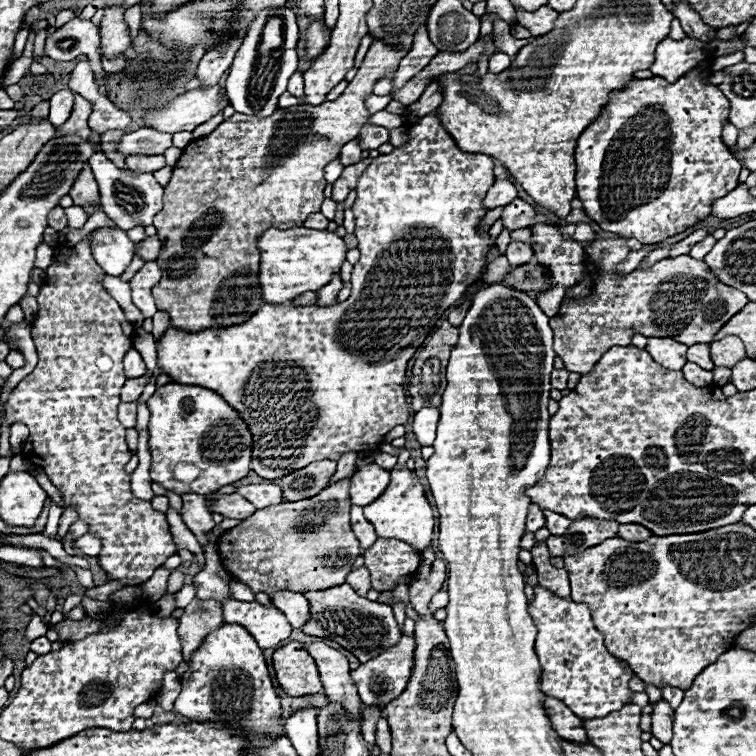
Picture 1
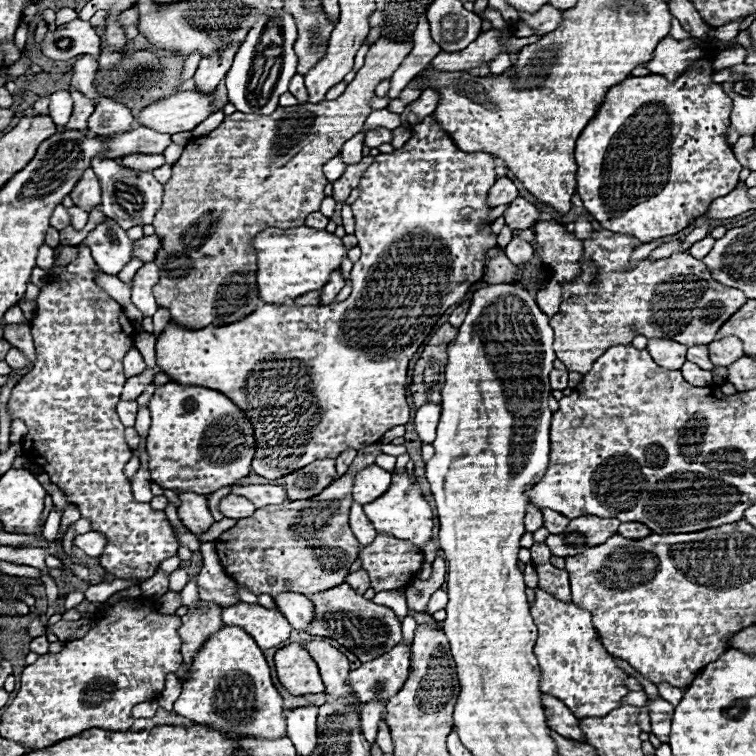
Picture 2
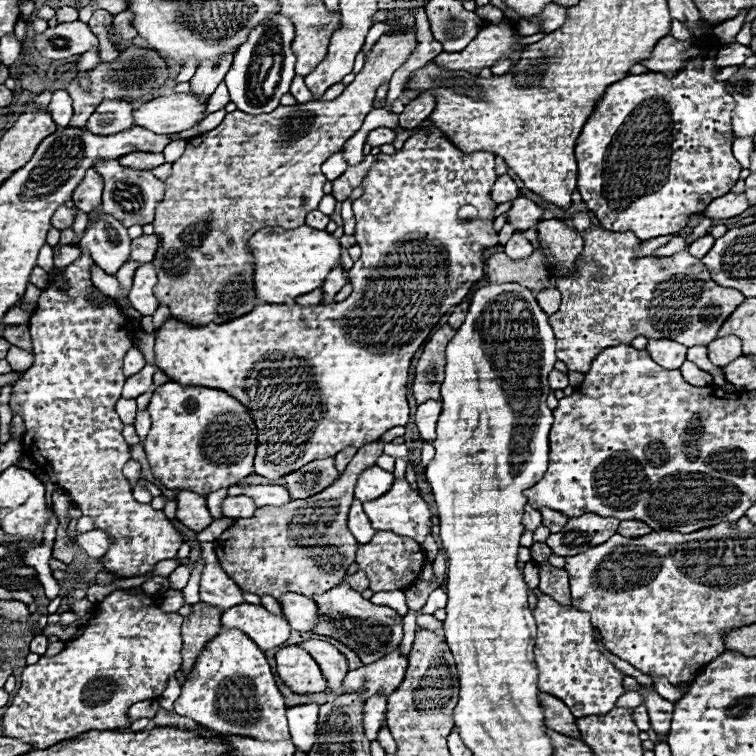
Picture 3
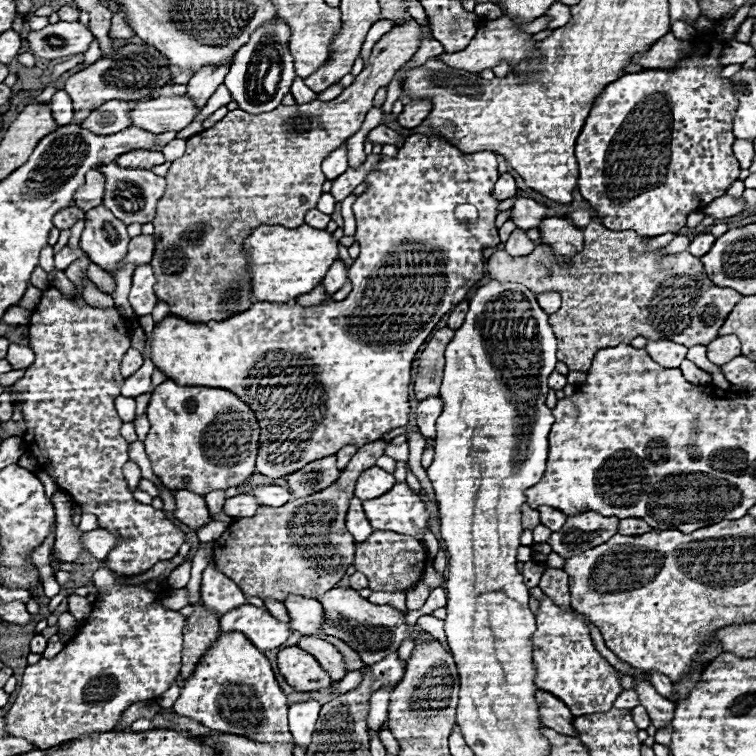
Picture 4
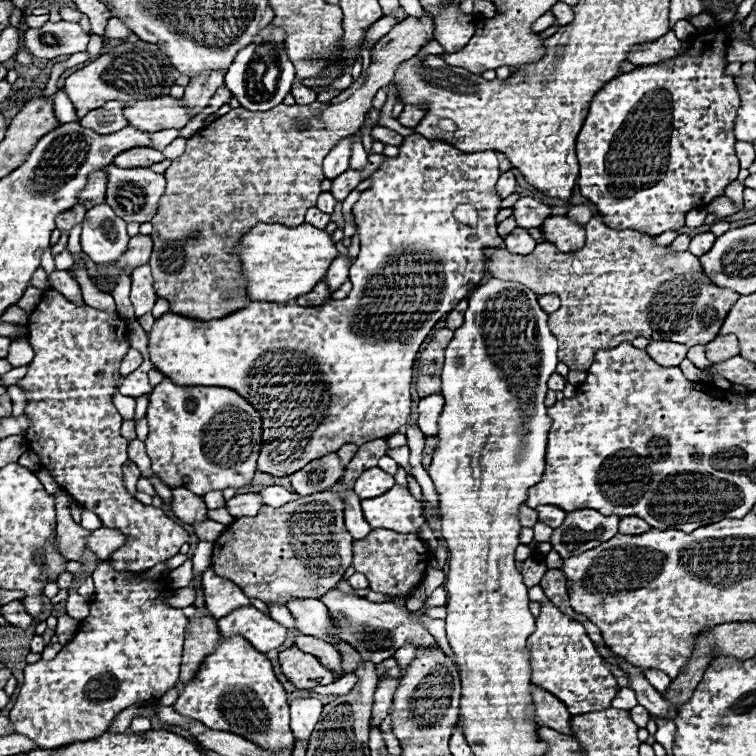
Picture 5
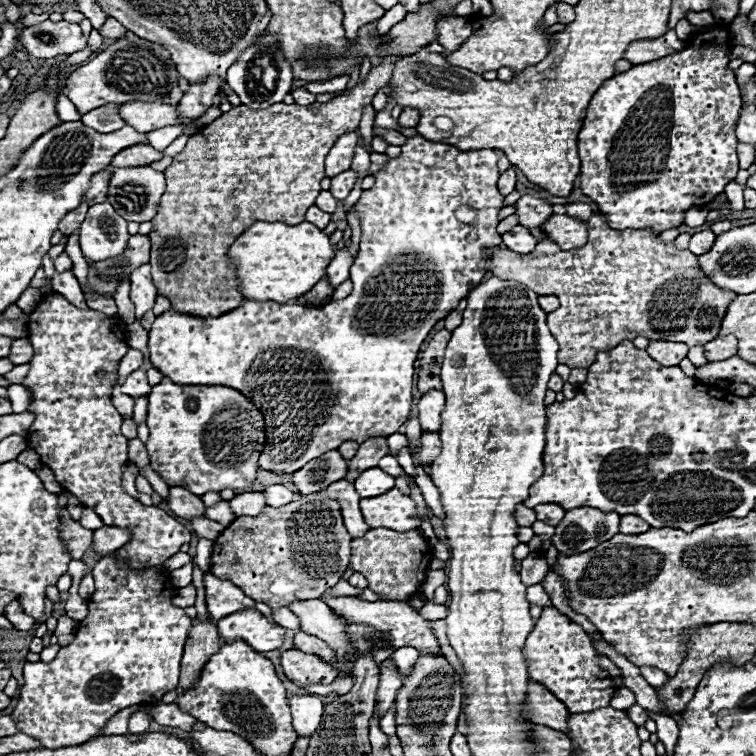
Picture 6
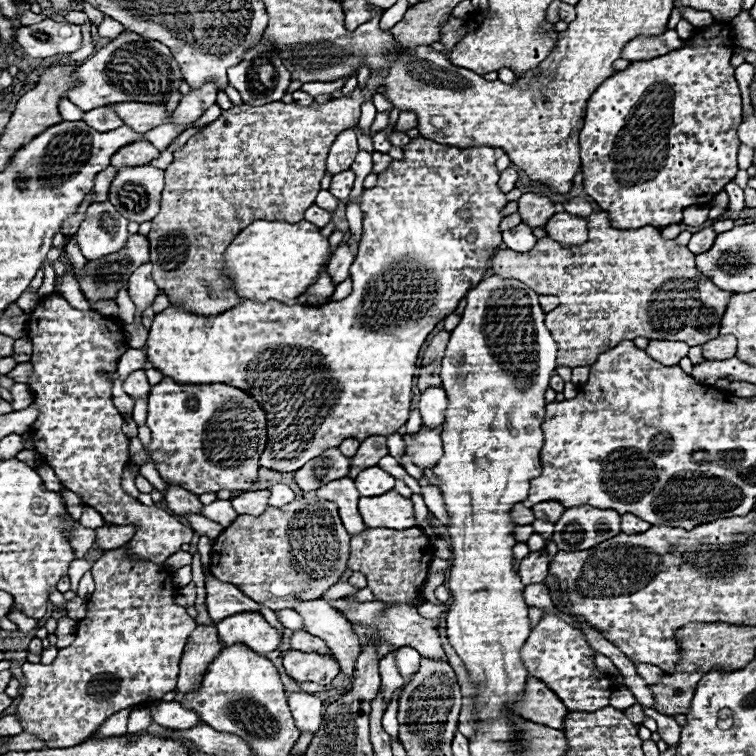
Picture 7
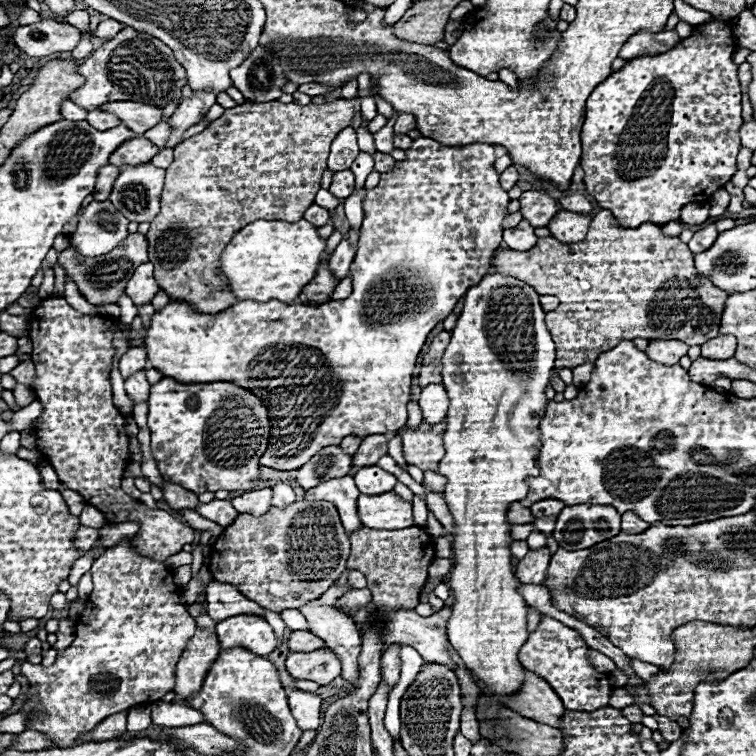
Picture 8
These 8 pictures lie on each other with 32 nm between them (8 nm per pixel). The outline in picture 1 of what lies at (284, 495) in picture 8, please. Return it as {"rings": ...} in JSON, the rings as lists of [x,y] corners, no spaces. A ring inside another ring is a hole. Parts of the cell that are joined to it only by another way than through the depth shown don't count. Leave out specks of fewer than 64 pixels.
{"rings":[[[248,484],[240,486],[236,492],[246,500],[250,500],[256,506],[256,510],[282,502],[282,490],[276,484]]]}

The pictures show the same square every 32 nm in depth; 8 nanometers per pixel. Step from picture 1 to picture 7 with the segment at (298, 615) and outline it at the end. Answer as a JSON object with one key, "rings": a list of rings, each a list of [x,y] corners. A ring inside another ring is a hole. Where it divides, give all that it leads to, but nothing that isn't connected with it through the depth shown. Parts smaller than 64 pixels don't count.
{"rings":[[[320,598],[300,602],[294,606],[294,610],[302,616],[304,630],[310,632],[312,636],[322,638],[332,650],[334,658],[338,660],[344,676],[352,678],[352,670],[360,654],[360,646],[356,636],[352,634],[350,622]]]}

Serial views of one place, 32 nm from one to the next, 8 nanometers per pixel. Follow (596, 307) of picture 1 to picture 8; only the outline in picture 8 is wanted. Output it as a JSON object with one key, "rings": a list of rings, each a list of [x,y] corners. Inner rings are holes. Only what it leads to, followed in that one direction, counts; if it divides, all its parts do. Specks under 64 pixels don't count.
{"rings":[[[600,210],[592,216],[588,236],[580,244],[560,244],[554,238],[538,238],[536,246],[528,252],[498,252],[492,260],[492,266],[498,274],[516,276],[518,280],[530,284],[536,292],[550,292],[560,298],[558,308],[572,310],[554,310],[546,314],[546,326],[556,342],[556,370],[558,368],[576,368],[584,362],[594,362],[602,352],[614,348],[622,340],[646,338],[646,340],[682,340],[688,346],[702,346],[706,340],[718,336],[720,316],[724,312],[728,292],[716,288],[706,280],[706,290],[698,294],[656,294],[664,282],[688,280],[688,286],[700,280],[700,274],[694,268],[694,254],[678,238],[666,238],[662,226],[642,224],[638,228],[618,228],[610,212]],[[698,298],[698,310],[666,310],[668,300]]]}

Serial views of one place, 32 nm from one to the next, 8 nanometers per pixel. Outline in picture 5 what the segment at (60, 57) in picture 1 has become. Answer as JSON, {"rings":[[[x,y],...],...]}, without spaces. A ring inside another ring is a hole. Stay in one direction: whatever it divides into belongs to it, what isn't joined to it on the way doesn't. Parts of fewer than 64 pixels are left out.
{"rings":[[[46,22],[42,28],[30,28],[24,34],[24,44],[32,56],[58,58],[84,52],[90,42],[90,34],[78,22]]]}

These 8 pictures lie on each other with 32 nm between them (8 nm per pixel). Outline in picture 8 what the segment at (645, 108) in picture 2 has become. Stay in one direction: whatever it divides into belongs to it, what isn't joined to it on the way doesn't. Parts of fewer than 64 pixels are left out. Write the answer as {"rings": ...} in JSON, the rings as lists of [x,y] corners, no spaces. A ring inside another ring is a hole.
{"rings":[[[712,20],[710,24],[696,26],[688,38],[684,38],[676,48],[668,50],[666,54],[658,56],[642,56],[628,60],[628,64],[610,74],[602,84],[596,86],[596,90],[590,94],[588,104],[586,104],[586,118],[584,118],[584,128],[582,128],[582,170],[584,170],[584,186],[588,194],[598,202],[600,208],[610,210],[612,216],[618,220],[622,228],[638,228],[640,224],[652,222],[658,226],[664,226],[668,222],[680,220],[680,210],[686,204],[692,202],[708,202],[714,192],[724,188],[726,182],[736,174],[736,156],[740,150],[740,140],[738,140],[738,128],[742,126],[742,94],[740,94],[740,82],[736,76],[738,66],[732,62],[732,54],[736,52],[736,42],[732,36],[732,26],[730,20]]]}

